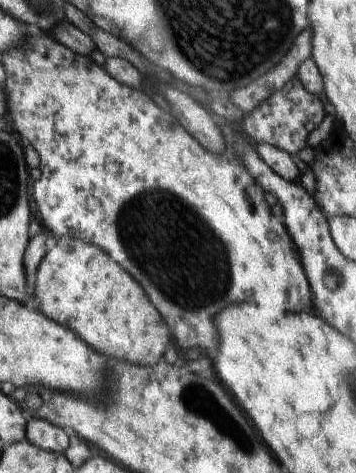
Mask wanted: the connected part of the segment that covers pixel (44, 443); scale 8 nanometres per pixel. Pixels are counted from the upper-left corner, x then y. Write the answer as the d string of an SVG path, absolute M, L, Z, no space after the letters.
M27 418L27 440L40 449L63 454L70 445L65 430L43 418Z

